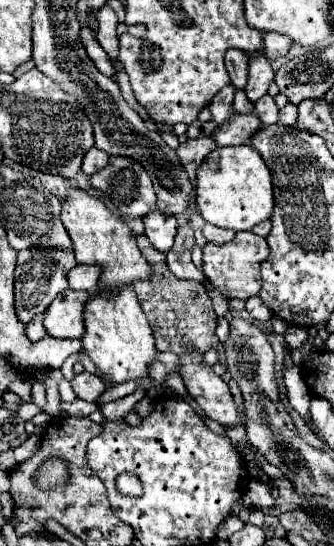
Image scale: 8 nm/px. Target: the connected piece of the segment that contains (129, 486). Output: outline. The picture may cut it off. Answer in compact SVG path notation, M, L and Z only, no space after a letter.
M123 472L117 476L115 480L115 488L123 494L123 496L141 496L143 494L143 484L139 482L139 478L131 472Z

